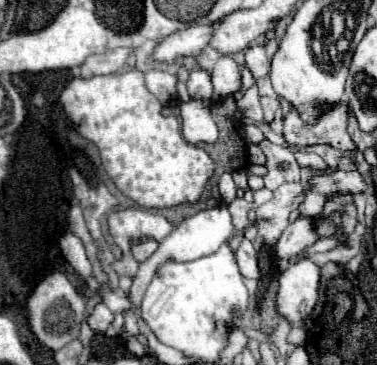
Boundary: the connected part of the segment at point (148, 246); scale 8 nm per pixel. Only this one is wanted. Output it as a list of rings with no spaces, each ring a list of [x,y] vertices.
[[[144,240],[144,242],[136,242],[134,246],[132,246],[132,250],[134,250],[134,256],[136,256],[136,260],[138,262],[144,262],[154,250],[156,250],[156,242],[154,240]]]

